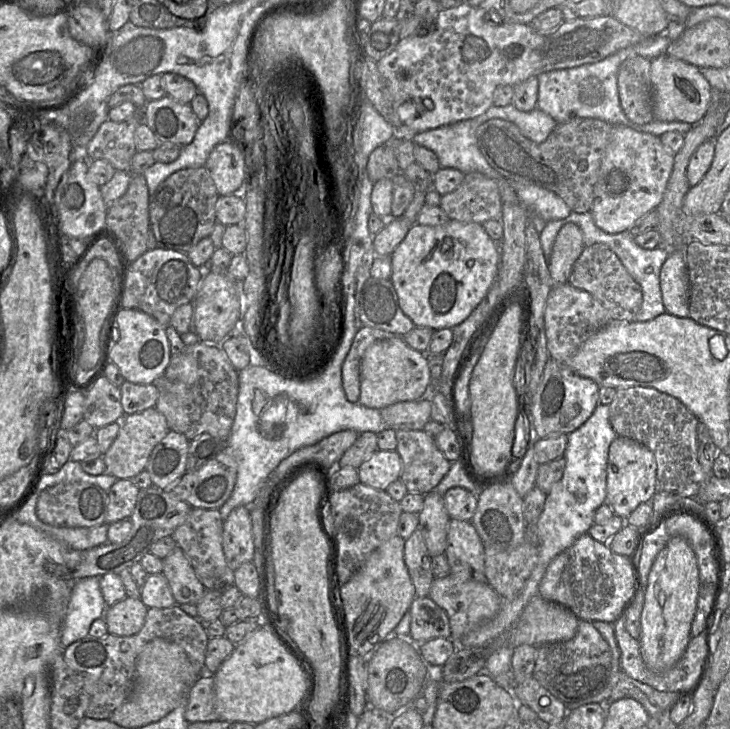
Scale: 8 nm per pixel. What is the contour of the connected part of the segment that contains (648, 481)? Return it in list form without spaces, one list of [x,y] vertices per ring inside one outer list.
[[[617,436],[609,447],[607,463],[606,502],[614,514],[627,518],[638,505],[650,502],[657,492],[657,464],[655,456],[643,444]]]

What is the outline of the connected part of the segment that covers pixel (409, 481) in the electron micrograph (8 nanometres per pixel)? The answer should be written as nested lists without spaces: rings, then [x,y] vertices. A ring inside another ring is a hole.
[[[397,430],[396,438],[396,451],[402,460],[400,480],[408,492],[426,495],[435,490],[451,466],[451,462],[438,449],[435,438],[423,430]]]

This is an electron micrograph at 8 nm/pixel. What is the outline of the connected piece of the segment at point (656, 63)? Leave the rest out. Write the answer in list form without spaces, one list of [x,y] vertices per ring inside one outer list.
[[[664,53],[651,60],[654,119],[663,122],[687,122],[696,124],[706,114],[712,95],[712,87],[699,67]]]

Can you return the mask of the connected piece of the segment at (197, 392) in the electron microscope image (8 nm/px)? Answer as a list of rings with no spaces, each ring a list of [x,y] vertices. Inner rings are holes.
[[[200,341],[185,345],[179,354],[171,355],[163,375],[152,383],[155,384],[159,392],[155,407],[165,416],[169,429],[183,434],[190,441],[203,433],[226,441],[235,418],[239,388],[238,371],[232,366],[226,353],[222,350],[221,343],[217,344],[208,346]]]

